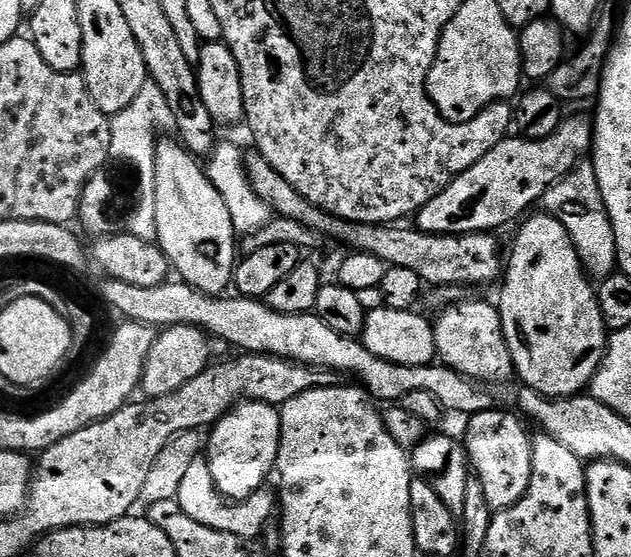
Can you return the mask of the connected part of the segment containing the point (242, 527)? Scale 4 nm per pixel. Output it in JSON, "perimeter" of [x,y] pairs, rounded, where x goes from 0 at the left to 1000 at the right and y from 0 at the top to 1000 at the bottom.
{"perimeter":[[[315,824],[303,831],[293,847],[288,871],[284,873],[281,903],[296,925],[326,946],[341,948],[344,953],[360,953],[368,959],[396,966],[412,966],[428,948],[426,934],[436,928],[436,892],[425,885],[425,876],[417,874],[404,882],[388,899],[366,899],[350,887],[334,856],[334,838],[330,826]]]}

